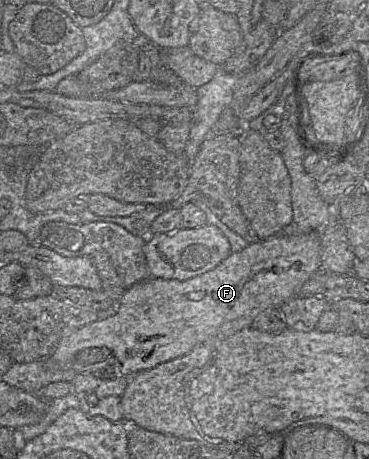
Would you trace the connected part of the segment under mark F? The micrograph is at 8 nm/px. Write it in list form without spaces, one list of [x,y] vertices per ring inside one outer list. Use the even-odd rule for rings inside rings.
[[[316,232],[277,235],[258,243],[251,243],[240,252],[231,253],[215,268],[180,281],[150,277],[126,289],[117,304],[115,316],[95,321],[74,330],[64,337],[50,356],[59,369],[72,369],[76,373],[94,373],[110,370],[115,377],[135,374],[181,357],[197,345],[212,338],[226,338],[252,327],[259,313],[279,308],[298,296],[303,284],[322,268],[320,237]]]

